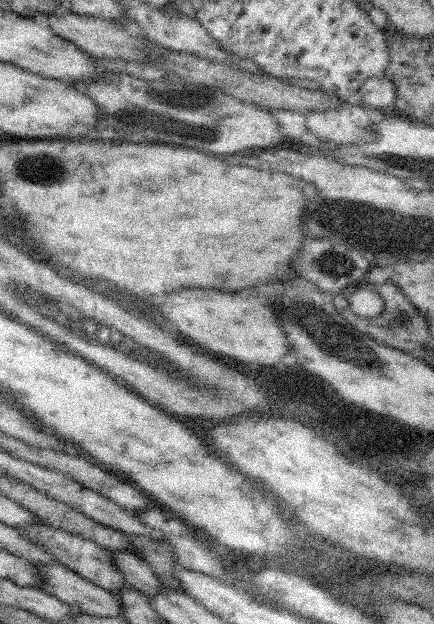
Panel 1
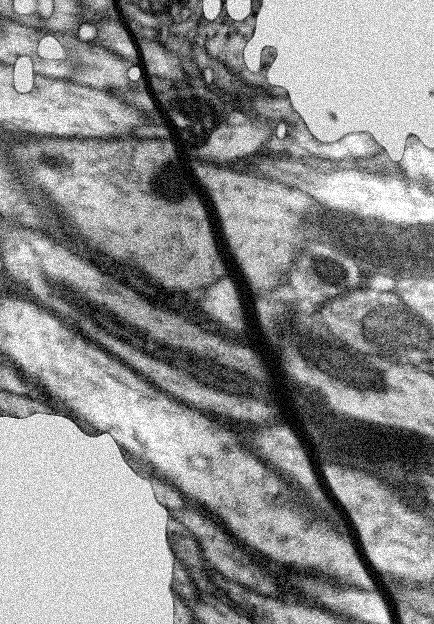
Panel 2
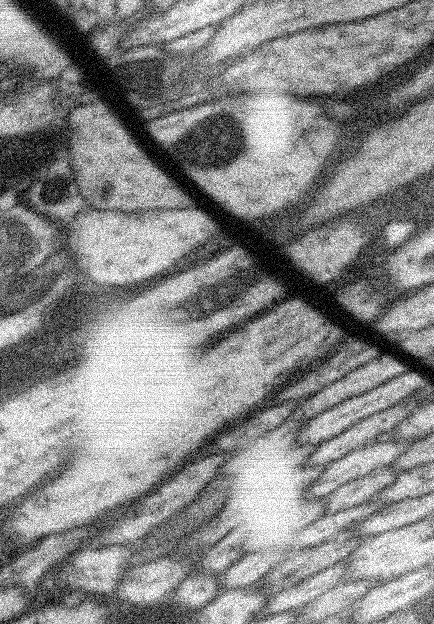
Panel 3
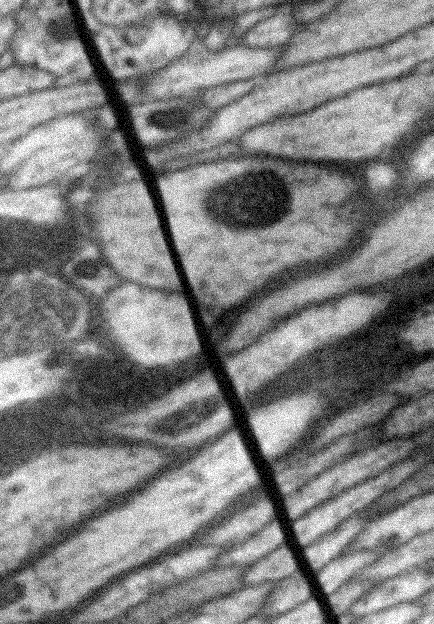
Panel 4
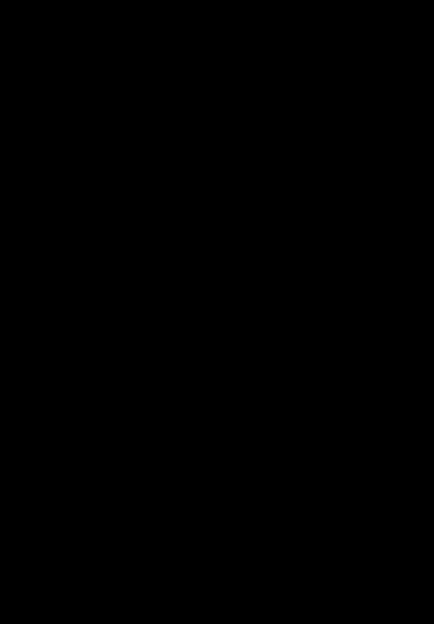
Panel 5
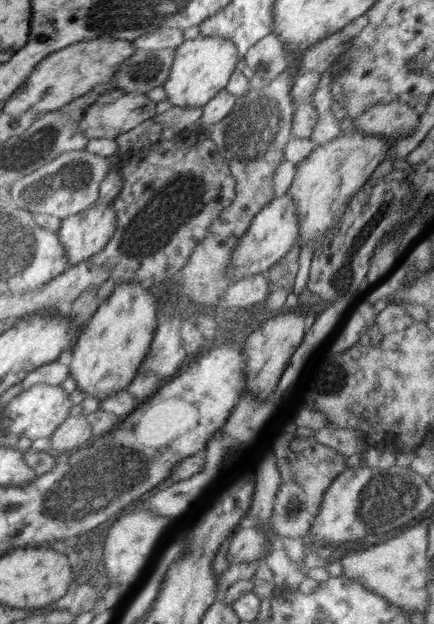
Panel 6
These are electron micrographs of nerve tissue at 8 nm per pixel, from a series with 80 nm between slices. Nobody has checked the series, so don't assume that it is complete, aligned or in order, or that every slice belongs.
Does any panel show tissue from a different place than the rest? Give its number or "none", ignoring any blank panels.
6

